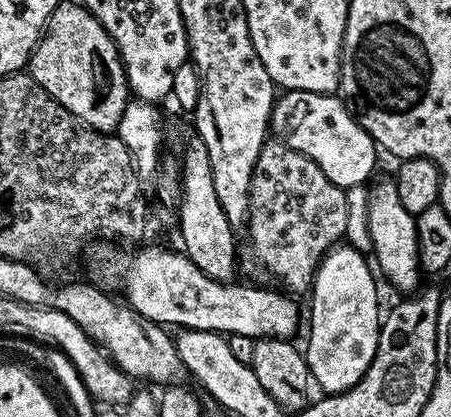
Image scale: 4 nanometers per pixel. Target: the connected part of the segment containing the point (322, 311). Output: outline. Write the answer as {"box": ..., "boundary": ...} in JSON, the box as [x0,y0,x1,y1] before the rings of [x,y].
{"box":[306,243,382,395],"boundary":[[[341,243],[325,255],[312,281],[312,318],[306,321],[308,372],[317,386],[320,384],[333,395],[353,389],[366,375],[378,351],[382,324],[380,293],[376,290],[377,274],[365,257],[348,243]]]}

